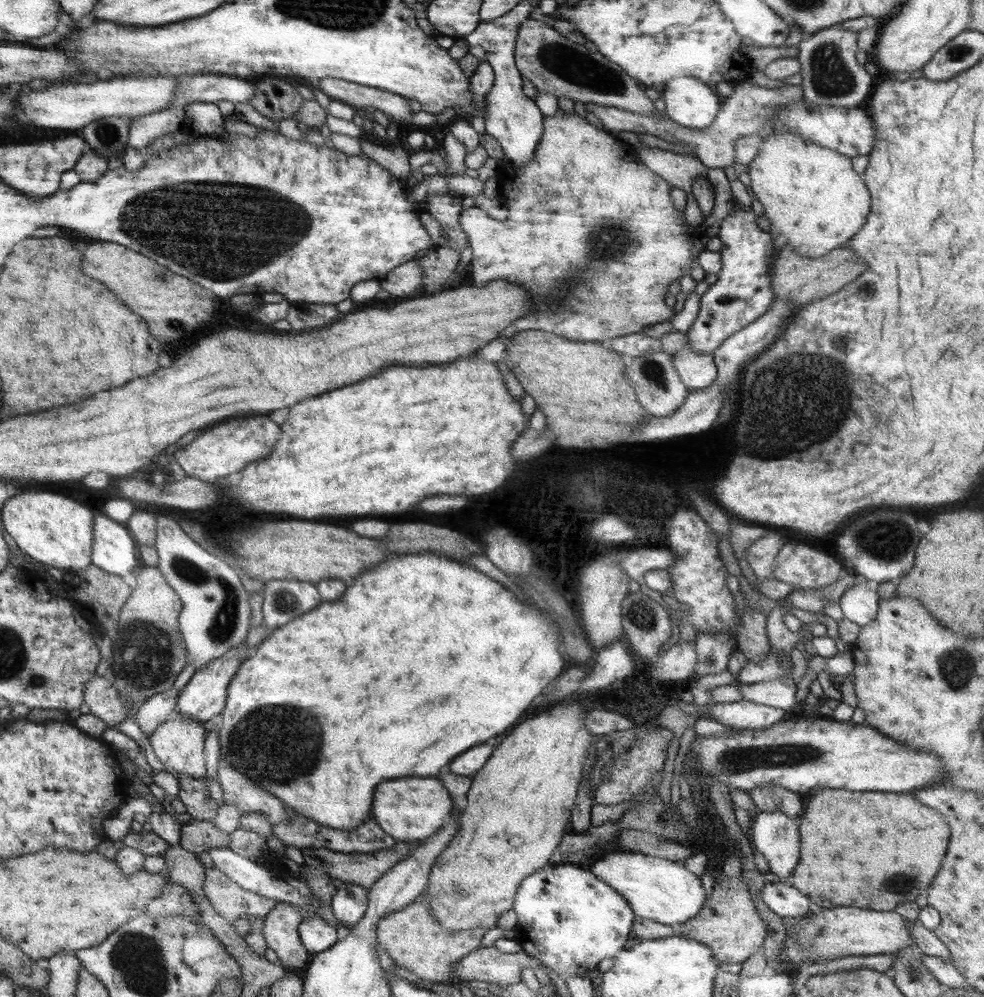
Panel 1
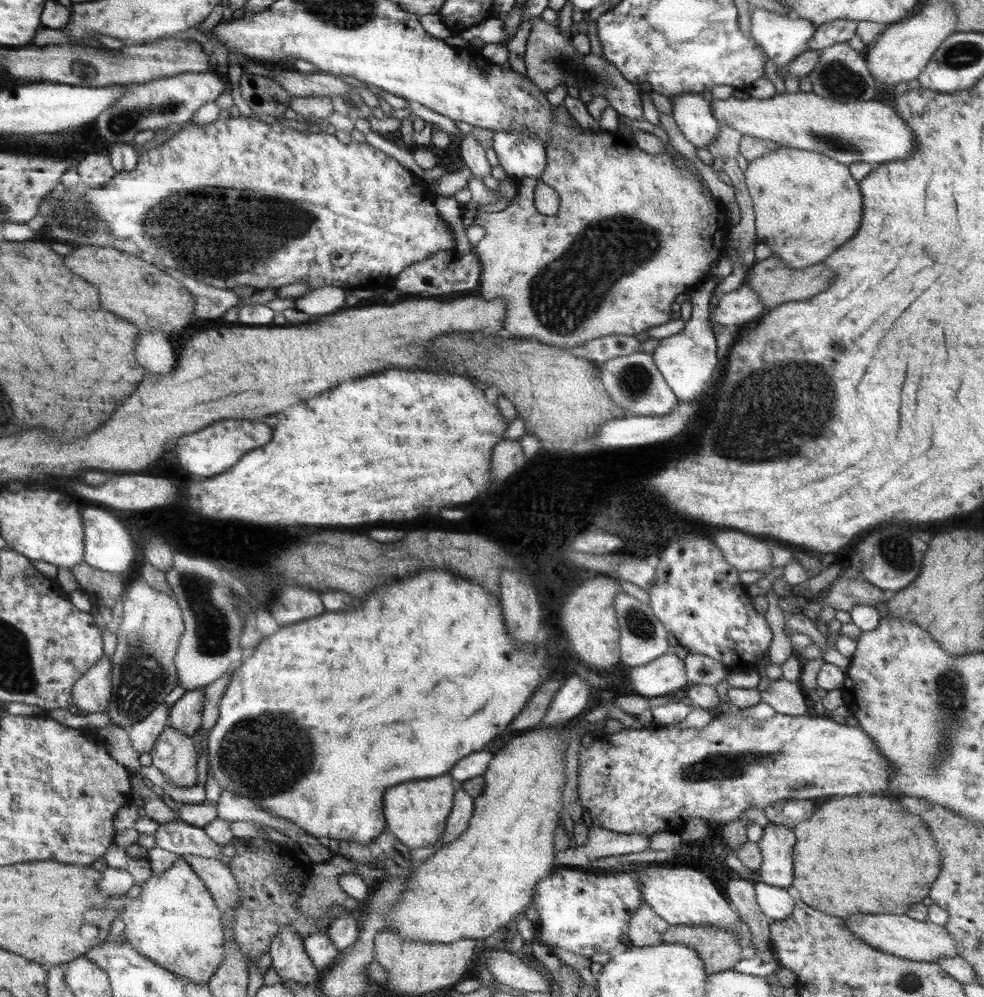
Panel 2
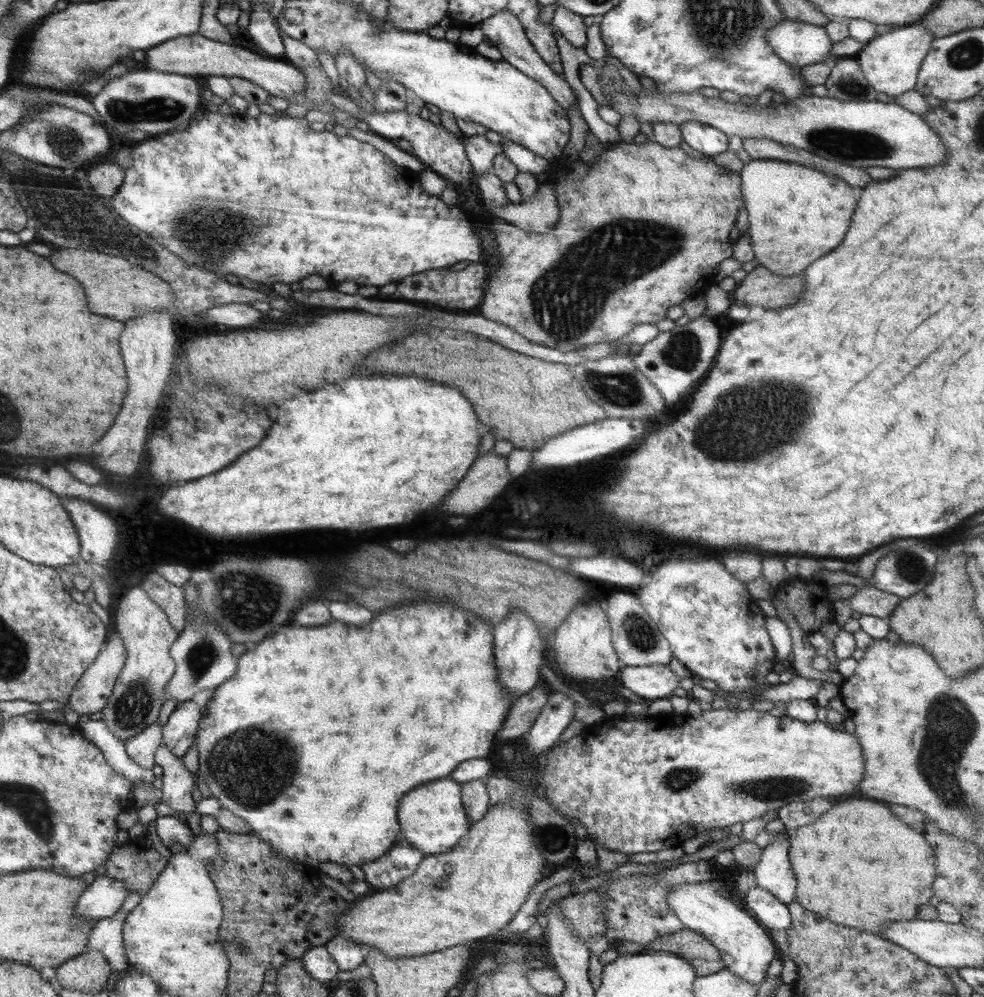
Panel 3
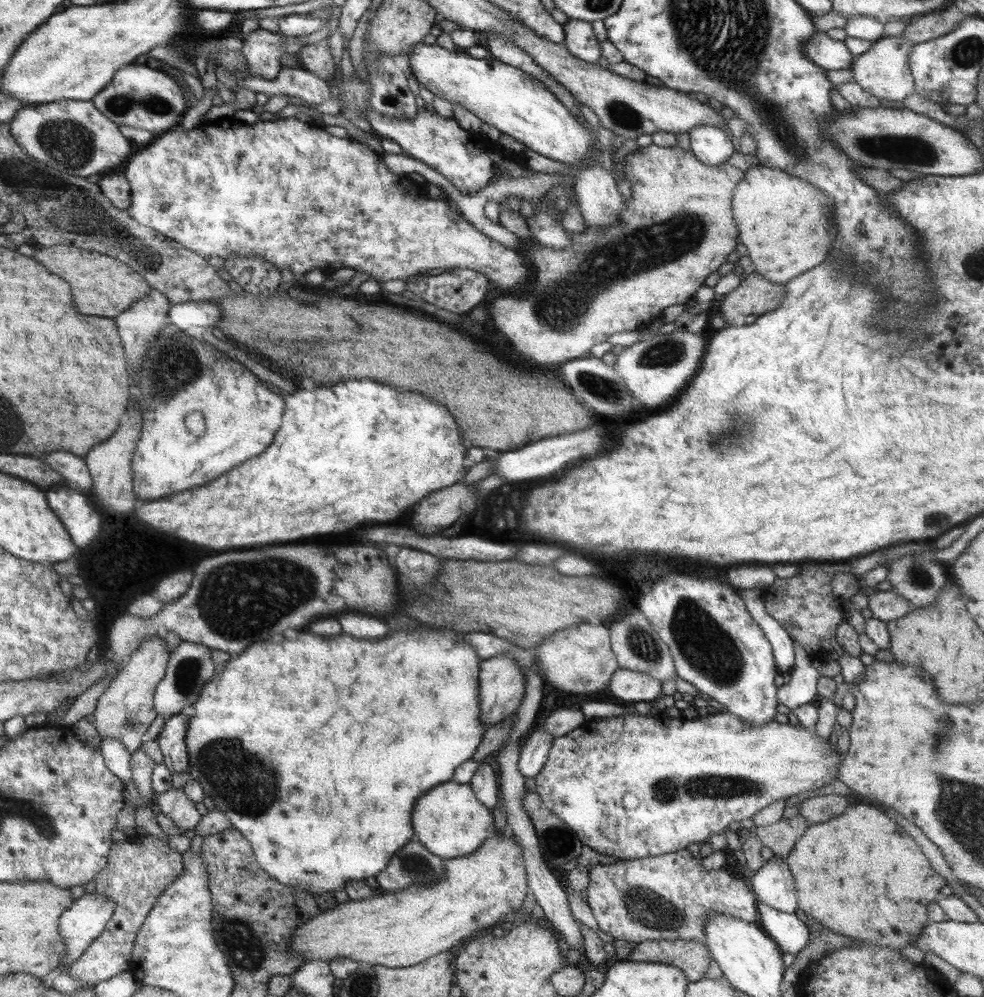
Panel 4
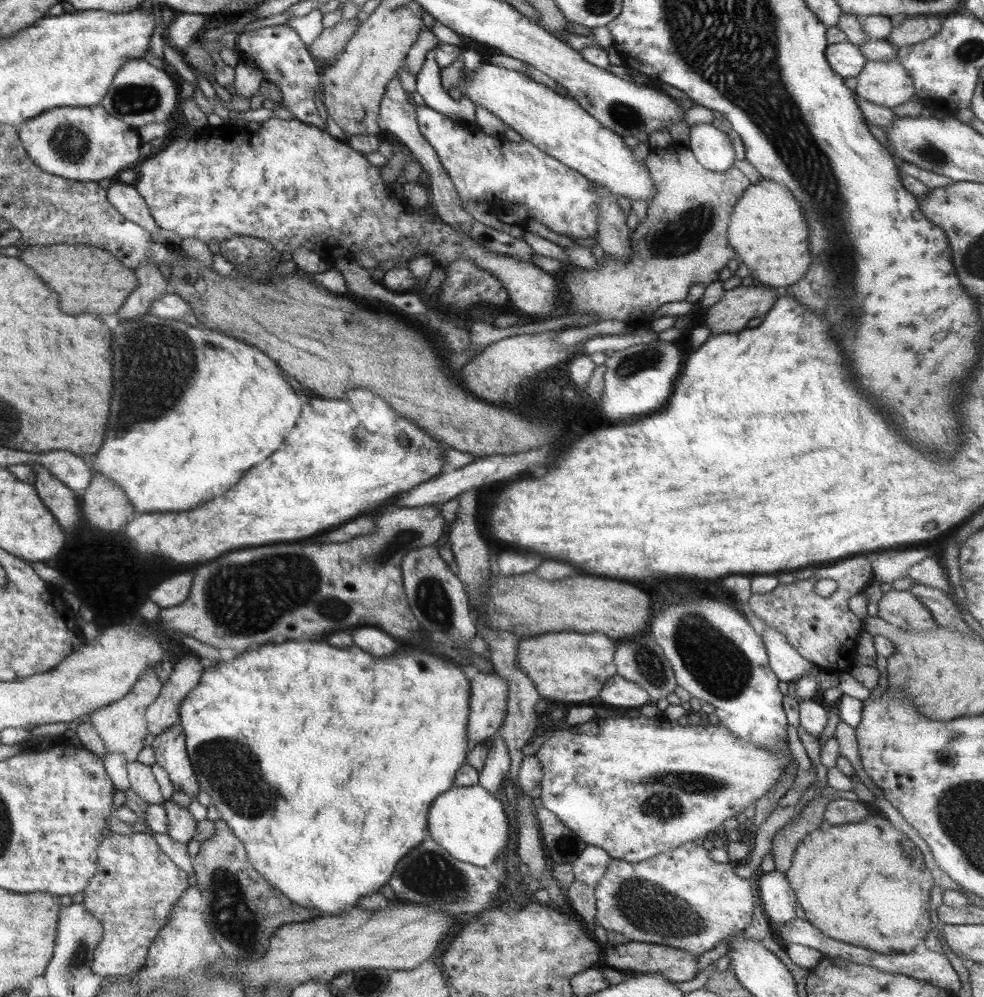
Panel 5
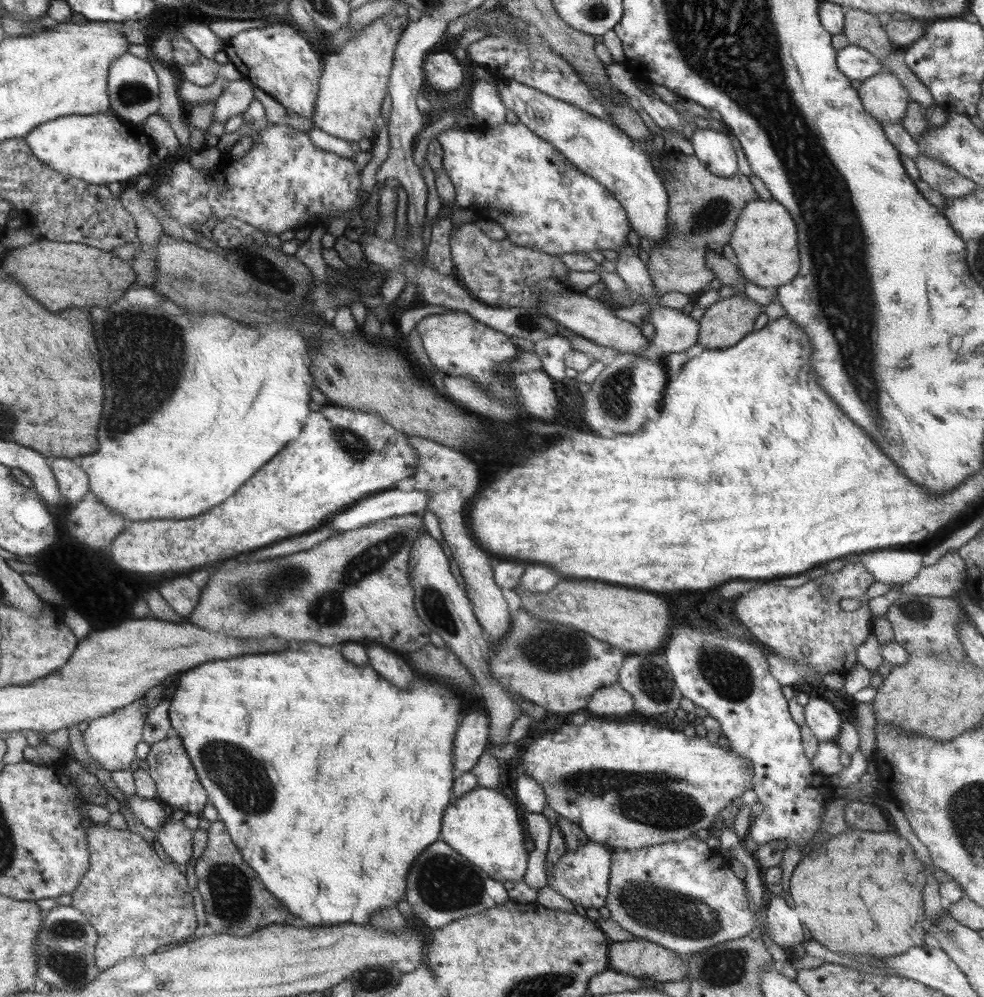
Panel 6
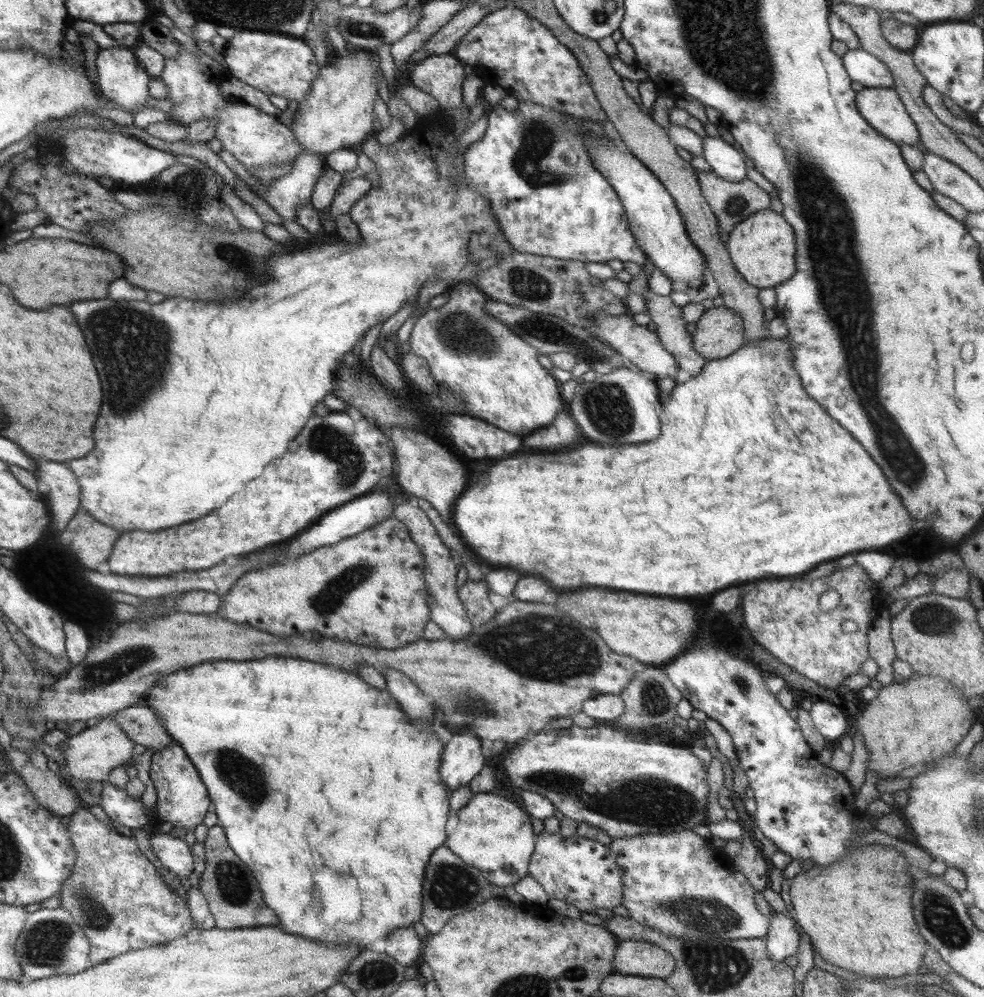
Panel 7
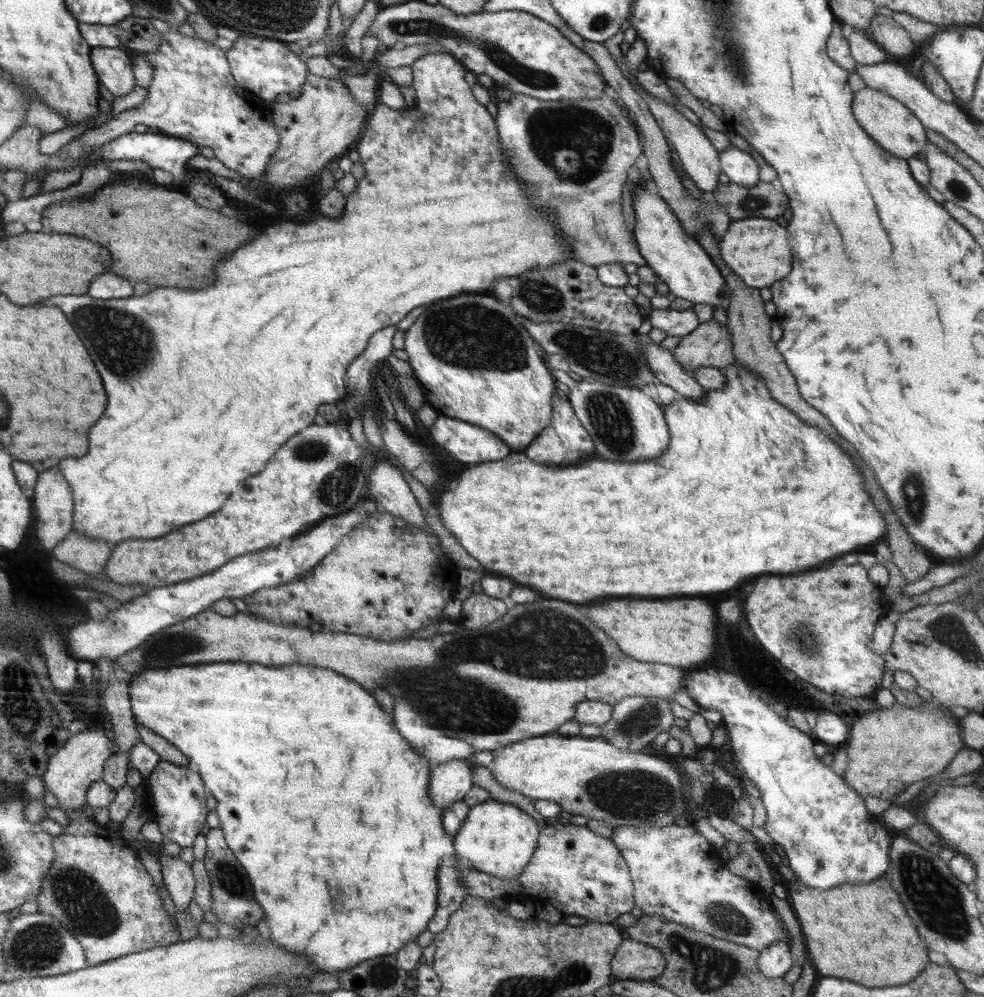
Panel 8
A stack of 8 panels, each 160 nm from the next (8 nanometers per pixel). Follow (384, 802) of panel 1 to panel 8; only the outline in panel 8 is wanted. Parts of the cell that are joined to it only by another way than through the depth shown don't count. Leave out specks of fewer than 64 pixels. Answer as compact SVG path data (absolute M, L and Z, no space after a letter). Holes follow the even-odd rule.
M490 799L469 808L461 830L453 838L458 857L472 863L472 867L502 880L520 875L530 863L543 824L527 812L510 803Z

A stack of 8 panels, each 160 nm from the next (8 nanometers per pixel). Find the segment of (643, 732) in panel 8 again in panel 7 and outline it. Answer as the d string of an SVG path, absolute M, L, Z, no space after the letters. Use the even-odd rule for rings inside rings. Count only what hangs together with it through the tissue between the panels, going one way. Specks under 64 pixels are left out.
M646 666L634 673L631 681L619 694L625 702L624 714L616 720L615 729L627 733L661 732L668 720L672 720L676 713L676 705L682 700L683 694L674 686L662 666Z

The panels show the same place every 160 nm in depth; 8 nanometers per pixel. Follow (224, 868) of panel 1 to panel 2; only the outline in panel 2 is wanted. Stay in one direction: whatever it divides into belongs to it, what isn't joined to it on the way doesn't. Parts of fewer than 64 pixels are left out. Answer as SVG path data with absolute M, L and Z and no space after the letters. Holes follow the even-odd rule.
M182 819L156 827L154 836L150 837L148 842L157 848L164 848L181 858L193 855L216 859L224 865L230 863L230 857L222 853L222 847L213 842L202 827L190 826Z

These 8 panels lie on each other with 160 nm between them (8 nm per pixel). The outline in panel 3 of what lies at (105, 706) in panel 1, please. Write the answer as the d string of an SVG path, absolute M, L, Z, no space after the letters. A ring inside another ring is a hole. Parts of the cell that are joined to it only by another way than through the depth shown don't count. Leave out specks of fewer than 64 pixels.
M113 630L109 644L77 682L68 700L68 708L75 710L80 715L100 712L112 696L113 686L125 660L125 646L120 634Z

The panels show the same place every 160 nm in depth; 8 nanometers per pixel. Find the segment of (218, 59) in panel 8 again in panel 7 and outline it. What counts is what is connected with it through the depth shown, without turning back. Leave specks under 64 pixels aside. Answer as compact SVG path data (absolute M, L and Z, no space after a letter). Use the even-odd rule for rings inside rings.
M183 45L176 58L167 58L159 78L166 83L167 98L177 104L169 112L172 117L170 121L189 126L194 121L214 119L217 122L215 137L220 139L222 149L232 153L248 170L294 162L303 150L293 131L281 123L278 117L268 115L236 97L222 95L218 90L220 81L228 75L228 71L224 70L202 51L186 50Z

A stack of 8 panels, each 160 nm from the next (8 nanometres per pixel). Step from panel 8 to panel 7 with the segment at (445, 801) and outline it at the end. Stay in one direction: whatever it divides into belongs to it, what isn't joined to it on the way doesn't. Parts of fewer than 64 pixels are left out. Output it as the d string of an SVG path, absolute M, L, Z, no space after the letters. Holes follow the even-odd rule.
M470 731L450 734L439 768L442 782L447 786L448 792L468 785L484 768L486 756L482 752L483 743L480 737Z

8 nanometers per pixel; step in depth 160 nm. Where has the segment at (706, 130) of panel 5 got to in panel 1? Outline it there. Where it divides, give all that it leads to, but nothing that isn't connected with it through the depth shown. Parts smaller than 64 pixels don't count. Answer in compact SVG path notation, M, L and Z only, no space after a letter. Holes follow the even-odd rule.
M691 76L674 77L661 92L661 98L665 102L665 114L691 129L710 126L722 103L722 97L710 85Z

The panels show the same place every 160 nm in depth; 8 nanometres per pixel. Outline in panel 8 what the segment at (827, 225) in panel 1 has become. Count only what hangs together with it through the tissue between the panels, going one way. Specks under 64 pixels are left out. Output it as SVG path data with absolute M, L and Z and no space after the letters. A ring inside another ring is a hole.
M756 217L731 221L726 234L719 241L719 249L728 268L735 272L746 286L755 289L769 288L792 270L788 232L774 219Z

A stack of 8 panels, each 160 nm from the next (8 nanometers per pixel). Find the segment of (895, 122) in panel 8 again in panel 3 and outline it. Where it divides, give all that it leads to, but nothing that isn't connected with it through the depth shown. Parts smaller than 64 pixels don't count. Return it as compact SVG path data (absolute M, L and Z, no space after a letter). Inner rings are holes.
M920 22L894 27L890 32L874 37L856 55L867 81L876 92L900 96L915 89L919 68L930 50L935 36Z

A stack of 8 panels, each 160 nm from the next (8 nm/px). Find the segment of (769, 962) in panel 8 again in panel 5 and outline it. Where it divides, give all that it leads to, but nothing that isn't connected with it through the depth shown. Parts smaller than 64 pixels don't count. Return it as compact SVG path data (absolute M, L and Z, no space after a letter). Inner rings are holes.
M778 871L762 873L759 883L760 900L764 904L764 912L771 925L783 925L794 920L797 900L787 876Z

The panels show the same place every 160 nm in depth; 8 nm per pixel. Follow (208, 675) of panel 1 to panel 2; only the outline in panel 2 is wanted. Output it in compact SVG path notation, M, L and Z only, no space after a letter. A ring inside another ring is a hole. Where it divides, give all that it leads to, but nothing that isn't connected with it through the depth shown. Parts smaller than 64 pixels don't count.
M204 688L186 691L169 712L170 727L194 735L204 724L204 706Z

